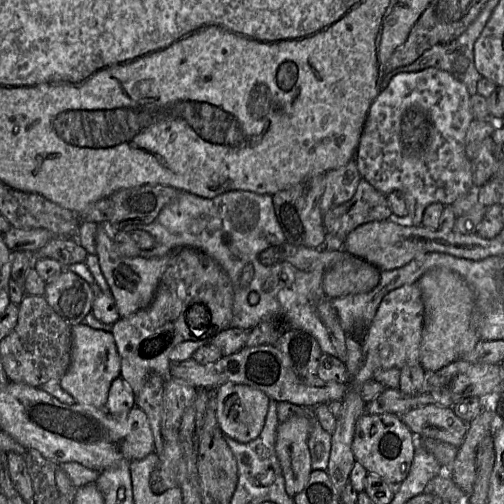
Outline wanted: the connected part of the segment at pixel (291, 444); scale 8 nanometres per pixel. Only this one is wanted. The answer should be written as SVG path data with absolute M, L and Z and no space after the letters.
M292 416L277 427L276 455L291 497L302 491L313 470L308 445L312 420L311 416Z

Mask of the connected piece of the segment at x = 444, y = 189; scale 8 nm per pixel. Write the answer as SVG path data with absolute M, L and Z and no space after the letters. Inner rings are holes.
M426 68L421 71L402 72L395 74L387 84L387 86L379 93L373 101L364 127L361 133L359 144L355 154L355 161L362 179L369 182L375 189L387 195L394 190L400 190L405 195L405 202L408 209L406 219L412 225L422 225L423 214L428 205L431 203L441 203L444 206L451 205L456 199L462 195L474 190L474 182L472 176L471 160L466 155L466 133L470 123L474 119L470 97L467 87L464 83L456 79L450 73L438 68Z

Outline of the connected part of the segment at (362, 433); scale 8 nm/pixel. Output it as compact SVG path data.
M363 413L356 421L352 440L352 452L368 473L375 473L393 485L401 484L409 475L416 450L416 436L393 413Z

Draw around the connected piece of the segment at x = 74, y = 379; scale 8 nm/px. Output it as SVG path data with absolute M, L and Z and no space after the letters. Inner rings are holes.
M79 324L71 328L71 339L71 363L67 373L59 381L60 387L71 395L77 404L103 410L112 382L120 377L121 360L114 337L110 332L95 330L87 325Z

